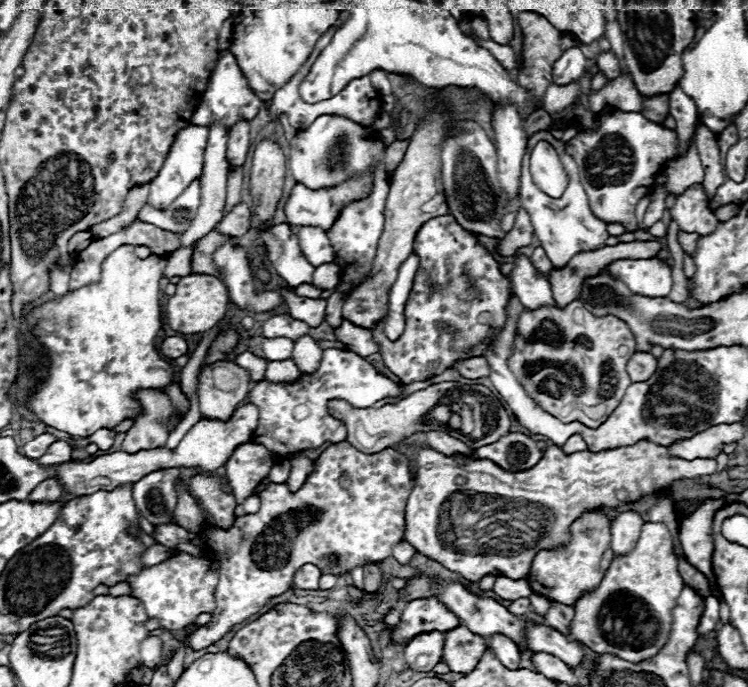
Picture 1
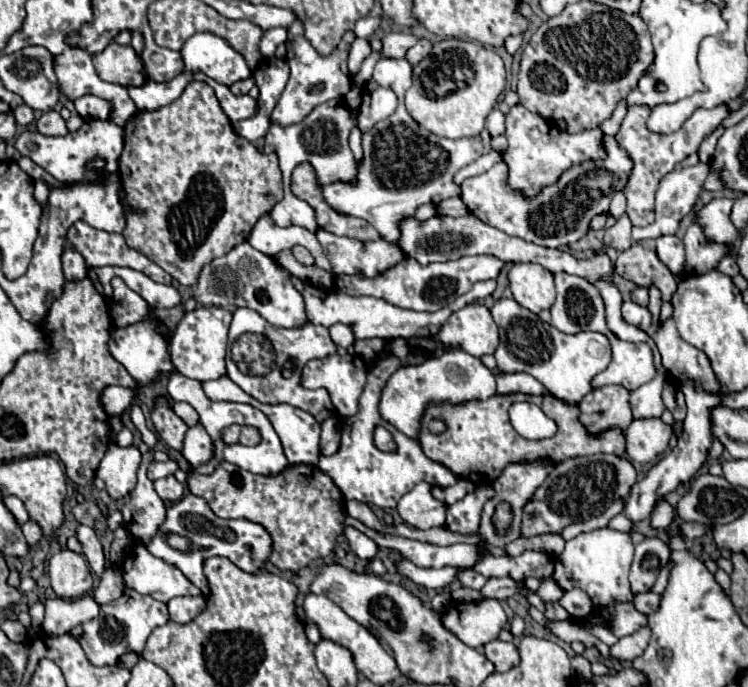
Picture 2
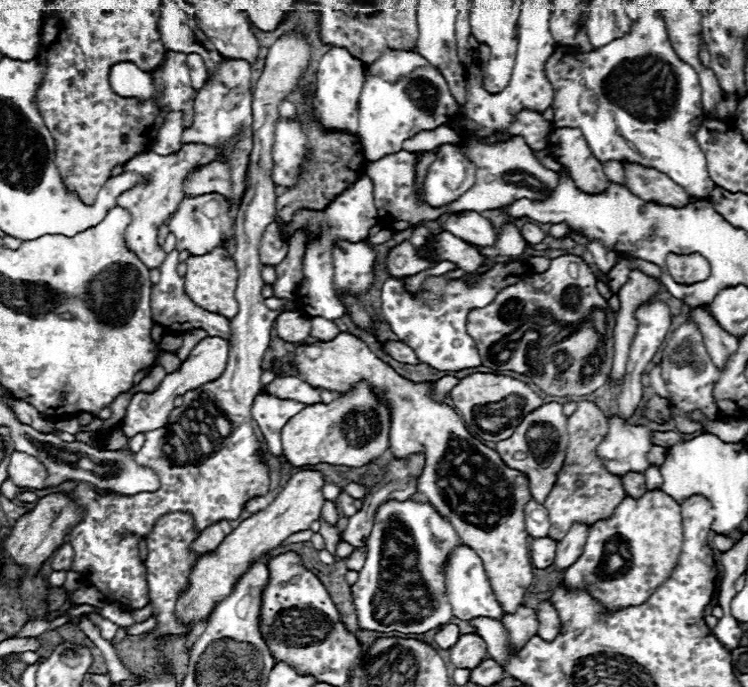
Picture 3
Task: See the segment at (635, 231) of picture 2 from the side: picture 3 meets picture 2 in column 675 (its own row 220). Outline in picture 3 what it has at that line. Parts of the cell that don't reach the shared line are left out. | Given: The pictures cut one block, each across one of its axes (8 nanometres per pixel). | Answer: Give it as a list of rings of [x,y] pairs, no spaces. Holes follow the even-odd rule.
[[[202,194],[194,198],[184,198],[176,214],[168,220],[168,230],[176,236],[176,250],[188,250],[190,256],[202,256],[212,252],[218,246],[228,246],[234,232],[232,232],[234,216],[230,212],[230,204],[220,194]]]

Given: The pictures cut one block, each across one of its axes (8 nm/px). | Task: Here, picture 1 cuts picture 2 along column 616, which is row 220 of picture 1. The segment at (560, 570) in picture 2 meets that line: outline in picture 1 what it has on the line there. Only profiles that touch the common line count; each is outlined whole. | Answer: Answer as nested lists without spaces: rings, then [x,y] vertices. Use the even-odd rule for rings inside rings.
[[[538,132],[528,140],[528,150],[532,150],[536,146],[536,142],[540,142],[540,140],[544,140],[544,142],[548,142],[548,144],[552,144],[556,148],[556,152],[558,152],[558,156],[562,160],[562,166],[564,166],[564,170],[568,174],[568,186],[566,186],[566,190],[564,190],[564,194],[560,198],[550,198],[540,188],[536,188],[536,184],[532,182],[532,174],[530,174],[530,154],[532,152],[526,152],[524,160],[522,160],[522,176],[520,176],[520,204],[530,214],[534,234],[540,240],[540,246],[546,250],[552,266],[562,268],[562,266],[568,264],[568,260],[574,254],[588,252],[588,250],[598,250],[600,244],[608,238],[608,232],[606,232],[606,222],[596,218],[592,214],[592,210],[590,210],[588,196],[586,196],[586,192],[582,188],[582,182],[580,182],[578,164],[574,162],[572,156],[566,154],[564,142],[556,140],[550,132]]]

